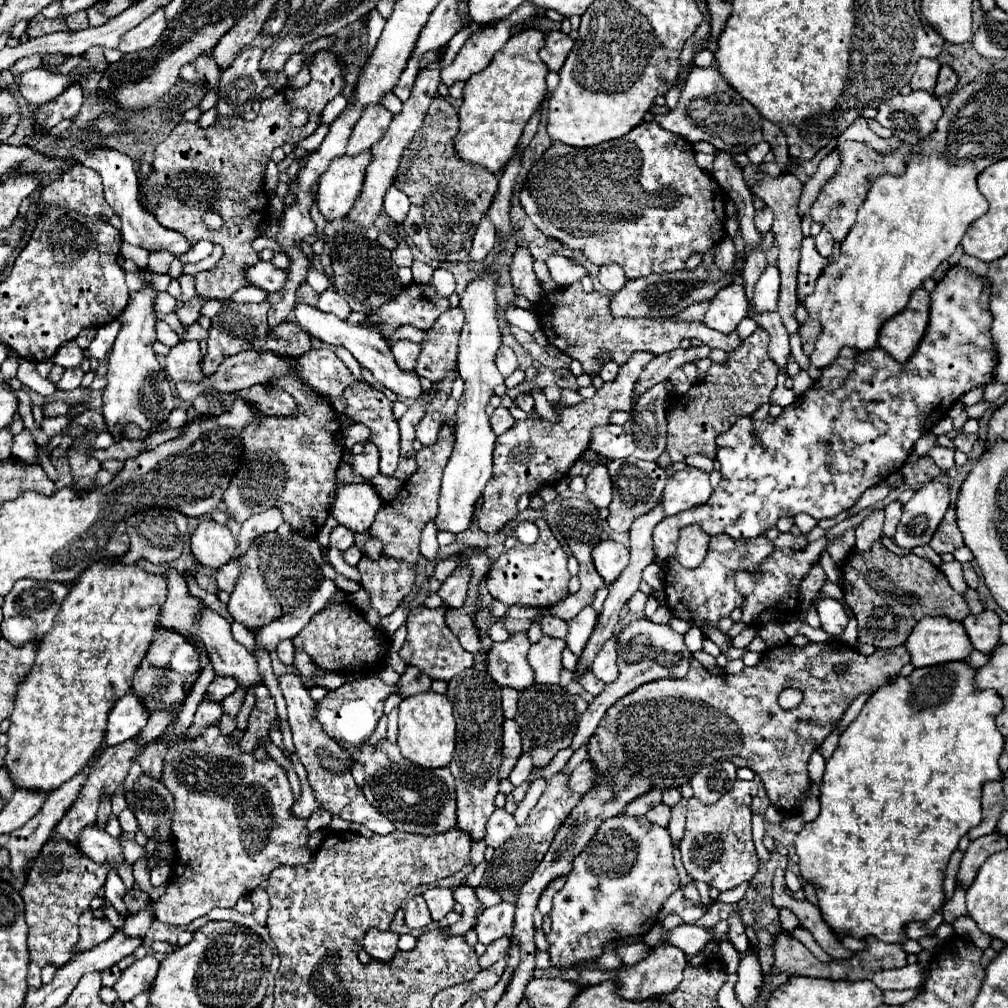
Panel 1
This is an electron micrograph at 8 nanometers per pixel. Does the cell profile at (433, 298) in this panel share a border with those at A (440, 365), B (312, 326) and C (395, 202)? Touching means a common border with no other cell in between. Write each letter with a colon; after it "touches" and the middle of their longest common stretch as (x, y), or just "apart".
A: touches (437, 318)
B: touches (381, 334)
C: apart

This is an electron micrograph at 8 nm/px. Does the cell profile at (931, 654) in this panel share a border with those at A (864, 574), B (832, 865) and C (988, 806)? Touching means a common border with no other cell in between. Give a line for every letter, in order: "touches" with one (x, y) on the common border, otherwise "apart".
A: touches (931, 615)
B: touches (940, 663)
C: apart

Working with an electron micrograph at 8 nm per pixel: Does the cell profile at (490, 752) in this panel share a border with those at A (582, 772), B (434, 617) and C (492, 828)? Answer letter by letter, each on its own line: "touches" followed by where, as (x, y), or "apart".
A: apart
B: touches (459, 674)
C: touches (487, 822)

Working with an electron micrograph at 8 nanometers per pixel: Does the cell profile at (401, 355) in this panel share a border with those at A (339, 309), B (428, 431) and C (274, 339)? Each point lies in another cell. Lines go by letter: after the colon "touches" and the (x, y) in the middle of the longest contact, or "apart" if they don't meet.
A: apart
B: apart
C: apart

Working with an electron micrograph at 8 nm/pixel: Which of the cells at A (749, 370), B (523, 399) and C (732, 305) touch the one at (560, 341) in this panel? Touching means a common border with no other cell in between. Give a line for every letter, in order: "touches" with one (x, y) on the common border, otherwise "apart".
A: touches (736, 347)
B: apart
C: touches (716, 329)

